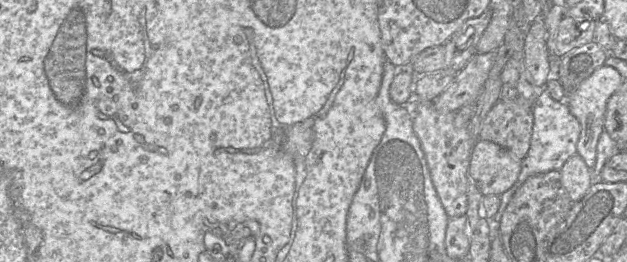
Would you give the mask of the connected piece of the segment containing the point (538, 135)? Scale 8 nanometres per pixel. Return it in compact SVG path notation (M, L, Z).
M540 89L539 96L533 106L534 124L530 149L521 161L521 170L515 184L500 195L500 205L492 218L499 225L501 216L509 201L525 180L537 174L560 170L567 160L577 153L577 142L581 132L578 119L570 112L568 104L554 100L548 90Z

